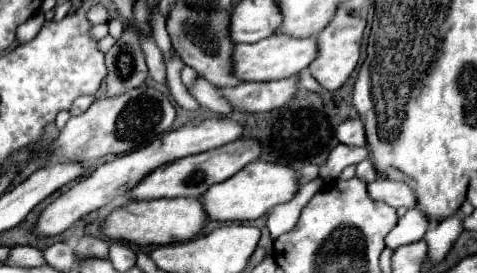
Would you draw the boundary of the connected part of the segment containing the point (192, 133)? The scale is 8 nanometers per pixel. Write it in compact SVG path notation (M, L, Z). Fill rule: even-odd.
M203 120L199 124L185 124L177 130L165 132L163 136L157 136L151 144L147 144L147 146L135 150L135 152L129 152L125 156L119 156L111 162L105 162L99 168L95 168L89 176L81 178L75 186L71 186L65 194L61 194L53 204L49 204L41 212L41 216L35 224L35 234L37 236L61 234L67 228L71 228L75 222L85 218L87 214L111 204L119 196L125 196L139 182L139 178L145 178L155 168L163 166L163 164L169 164L173 160L185 158L185 156L193 156L193 154L207 152L211 148L219 148L223 144L229 144L229 142L237 140L241 134L243 134L243 128L233 120Z

